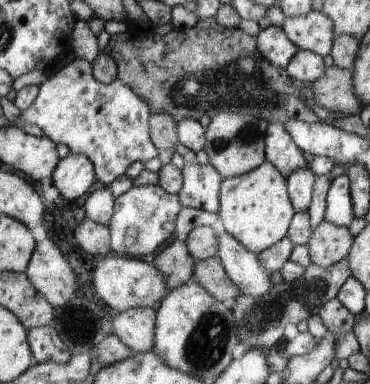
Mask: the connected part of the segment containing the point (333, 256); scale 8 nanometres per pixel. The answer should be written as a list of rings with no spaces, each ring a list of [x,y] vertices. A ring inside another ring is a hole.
[[[323,220],[312,230],[306,246],[309,248],[312,263],[326,268],[347,257],[353,240],[349,228]]]

